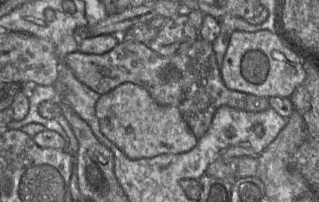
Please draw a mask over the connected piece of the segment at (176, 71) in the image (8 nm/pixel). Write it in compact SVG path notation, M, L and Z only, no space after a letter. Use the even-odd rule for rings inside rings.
M201 38L187 50L172 56L162 56L142 42L119 41L106 53L87 54L75 51L68 54L63 62L81 83L100 95L126 82L142 86L159 104L178 107L198 139L209 129L215 111L221 106L250 112L260 112L270 107L268 97L227 88L221 77L212 43Z

